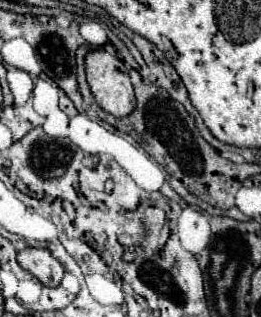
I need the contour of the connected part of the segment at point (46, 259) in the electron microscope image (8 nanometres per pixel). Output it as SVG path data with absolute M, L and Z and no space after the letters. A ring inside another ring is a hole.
M24 247L18 251L18 263L22 269L30 271L34 277L38 277L46 287L60 285L64 277L64 267L50 255L48 249L36 249L36 247Z

